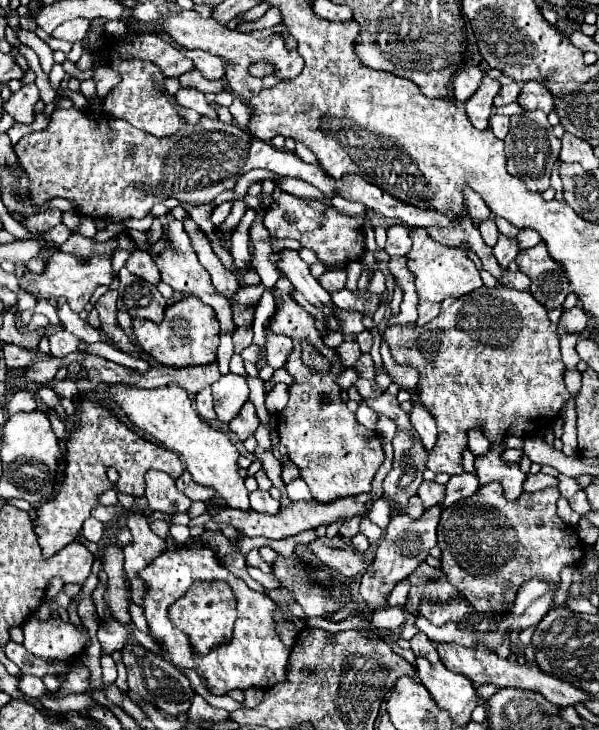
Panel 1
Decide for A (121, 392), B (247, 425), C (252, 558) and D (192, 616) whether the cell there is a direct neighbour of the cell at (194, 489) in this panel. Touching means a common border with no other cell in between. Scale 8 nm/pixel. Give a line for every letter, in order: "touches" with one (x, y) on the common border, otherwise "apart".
A: touches (199, 483)
B: apart
C: apart
D: apart

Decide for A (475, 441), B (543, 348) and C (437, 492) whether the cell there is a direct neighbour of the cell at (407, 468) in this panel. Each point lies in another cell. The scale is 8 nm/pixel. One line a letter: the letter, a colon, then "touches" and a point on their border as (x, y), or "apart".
A: apart
B: touches (426, 460)
C: touches (419, 486)

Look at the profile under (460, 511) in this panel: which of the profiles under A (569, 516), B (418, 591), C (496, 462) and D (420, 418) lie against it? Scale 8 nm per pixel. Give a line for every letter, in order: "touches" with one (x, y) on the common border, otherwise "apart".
A: touches (560, 516)
B: touches (451, 583)
C: touches (502, 490)
D: apart

